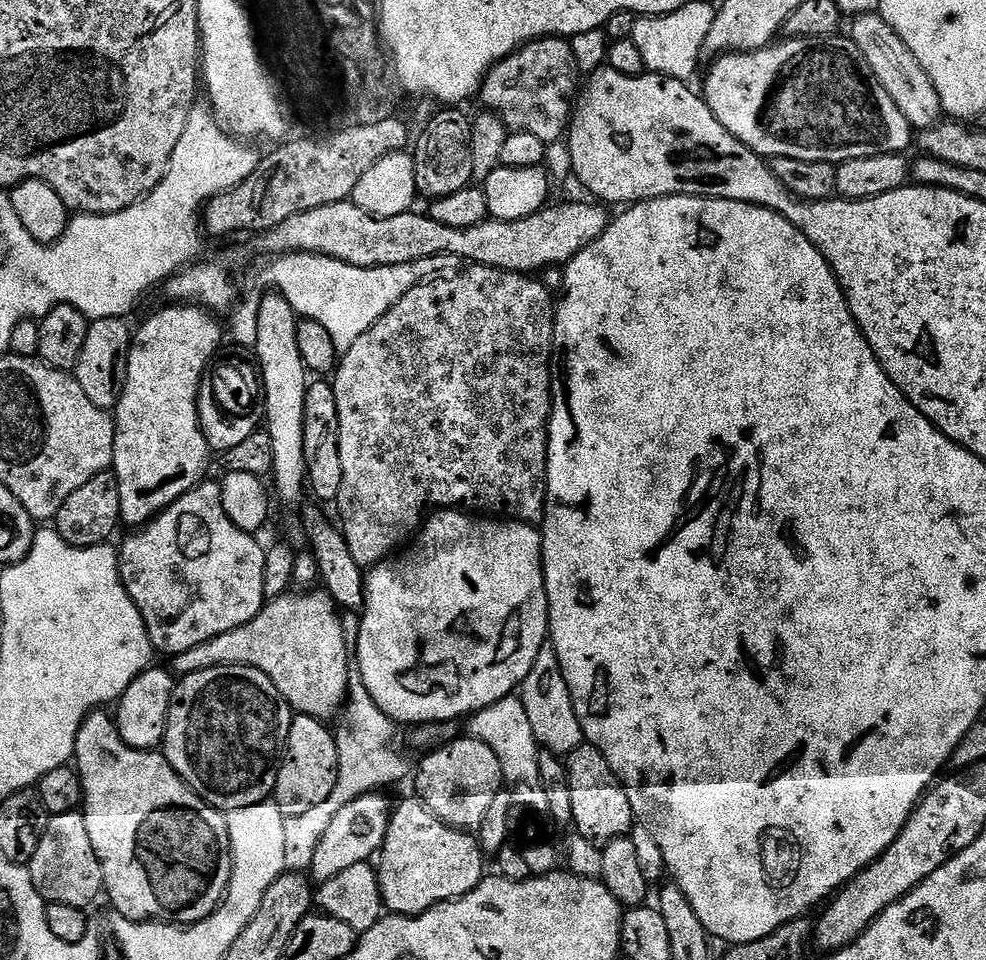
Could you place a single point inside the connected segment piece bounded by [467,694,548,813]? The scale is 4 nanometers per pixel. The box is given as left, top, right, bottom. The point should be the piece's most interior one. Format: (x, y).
(504, 725)

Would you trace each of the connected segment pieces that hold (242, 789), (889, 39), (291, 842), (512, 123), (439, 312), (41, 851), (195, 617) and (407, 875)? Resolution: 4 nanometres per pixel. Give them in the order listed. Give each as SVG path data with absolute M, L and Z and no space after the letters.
M218 666L210 670L198 670L189 676L180 676L176 689L172 691L172 701L168 711L168 725L164 731L162 754L170 762L170 766L174 766L174 770L180 777L212 807L231 810L261 804L261 802L273 795L276 787L276 770L282 759L282 745L290 734L293 715L294 713L288 707L286 701L280 698L274 682L270 682L270 678L266 678L266 674L262 674L257 668L251 668L250 666Z
M873 14L857 16L851 24L850 38L854 46L858 46L862 58L866 58L866 66L874 70L874 78L878 78L882 90L886 90L886 94L894 98L894 106L902 110L906 122L910 122L912 129L933 128L935 124L941 123L945 111L938 98L938 90L934 90L934 82L930 82L930 74L922 70L922 62L918 62L918 58L910 54L910 46L906 46L906 42L898 38L890 22L886 22L878 14Z
M354 662L348 665L348 698L342 710L343 716L340 729L337 727L334 732L338 746L338 782L334 782L330 798L306 814L284 817L287 871L304 874L311 869L322 834L326 834L334 814L338 814L346 802L354 802L354 798L368 792L384 790L387 784L398 783L408 772L407 758L395 748L398 725L378 707L374 698L370 698L366 682L362 682L362 670Z
M546 36L542 40L532 40L516 52L510 53L504 60L496 63L484 76L484 83L478 91L478 100L483 107L494 113L508 127L509 132L525 132L542 138L544 145L554 144L565 139L572 119L574 105L578 99L576 76L580 72L574 58L571 43L562 36Z
M481 264L465 269L465 272L445 280L432 278L415 284L389 312L370 326L370 330L366 330L366 334L362 334L362 338L358 338L358 342L350 346L350 350L343 352L330 380L338 410L338 454L342 458L342 490L338 490L334 507L340 511L338 524L346 538L346 546L350 546L350 555L365 570L389 559L397 549L407 545L433 510L471 510L476 514L491 514L533 526L539 525L544 518L548 498L548 419L552 416L554 296L547 284L523 272L503 272Z
M80 810L48 817L48 825L38 842L38 850L34 850L34 858L30 858L26 867L34 882L34 890L38 890L45 905L87 909L88 904L94 903L99 896L101 899L104 892L102 862L98 862L98 854L94 854L90 834L86 831L84 813Z
M201 482L192 488L182 498L178 498L171 506L159 512L153 520L149 520L143 525L142 530L136 530L133 536L128 536L124 540L124 545L119 545L118 555L120 557L120 581L126 586L134 606L138 606L138 614L142 614L142 622L150 634L150 642L157 653L165 652L168 658L182 654L186 650L192 650L194 646L200 646L202 642L210 642L210 638L218 638L218 634L226 634L230 630L238 630L246 626L259 614L266 603L264 595L264 571L266 570L265 545L260 545L256 541L257 537L250 532L238 530L234 522L226 514L222 506L222 494L219 483Z
M411 798L412 800L404 800L400 805L395 805L395 808L391 811L388 817L388 829L386 830L386 838L384 839L384 844L380 848L378 853L378 875L380 877L380 897L384 899L385 909L389 913L395 914L397 916L417 916L422 914L426 910L430 910L434 906L438 906L442 902L447 900L457 900L462 898L466 894L470 894L470 890L474 890L480 885L481 880L484 879L486 875L486 869L484 869L484 860L486 860L486 854L480 848L479 839L475 835L469 834L467 832L460 832L456 828L451 828L446 822L442 822L440 819L432 813L428 807L425 806L423 800L419 798Z

